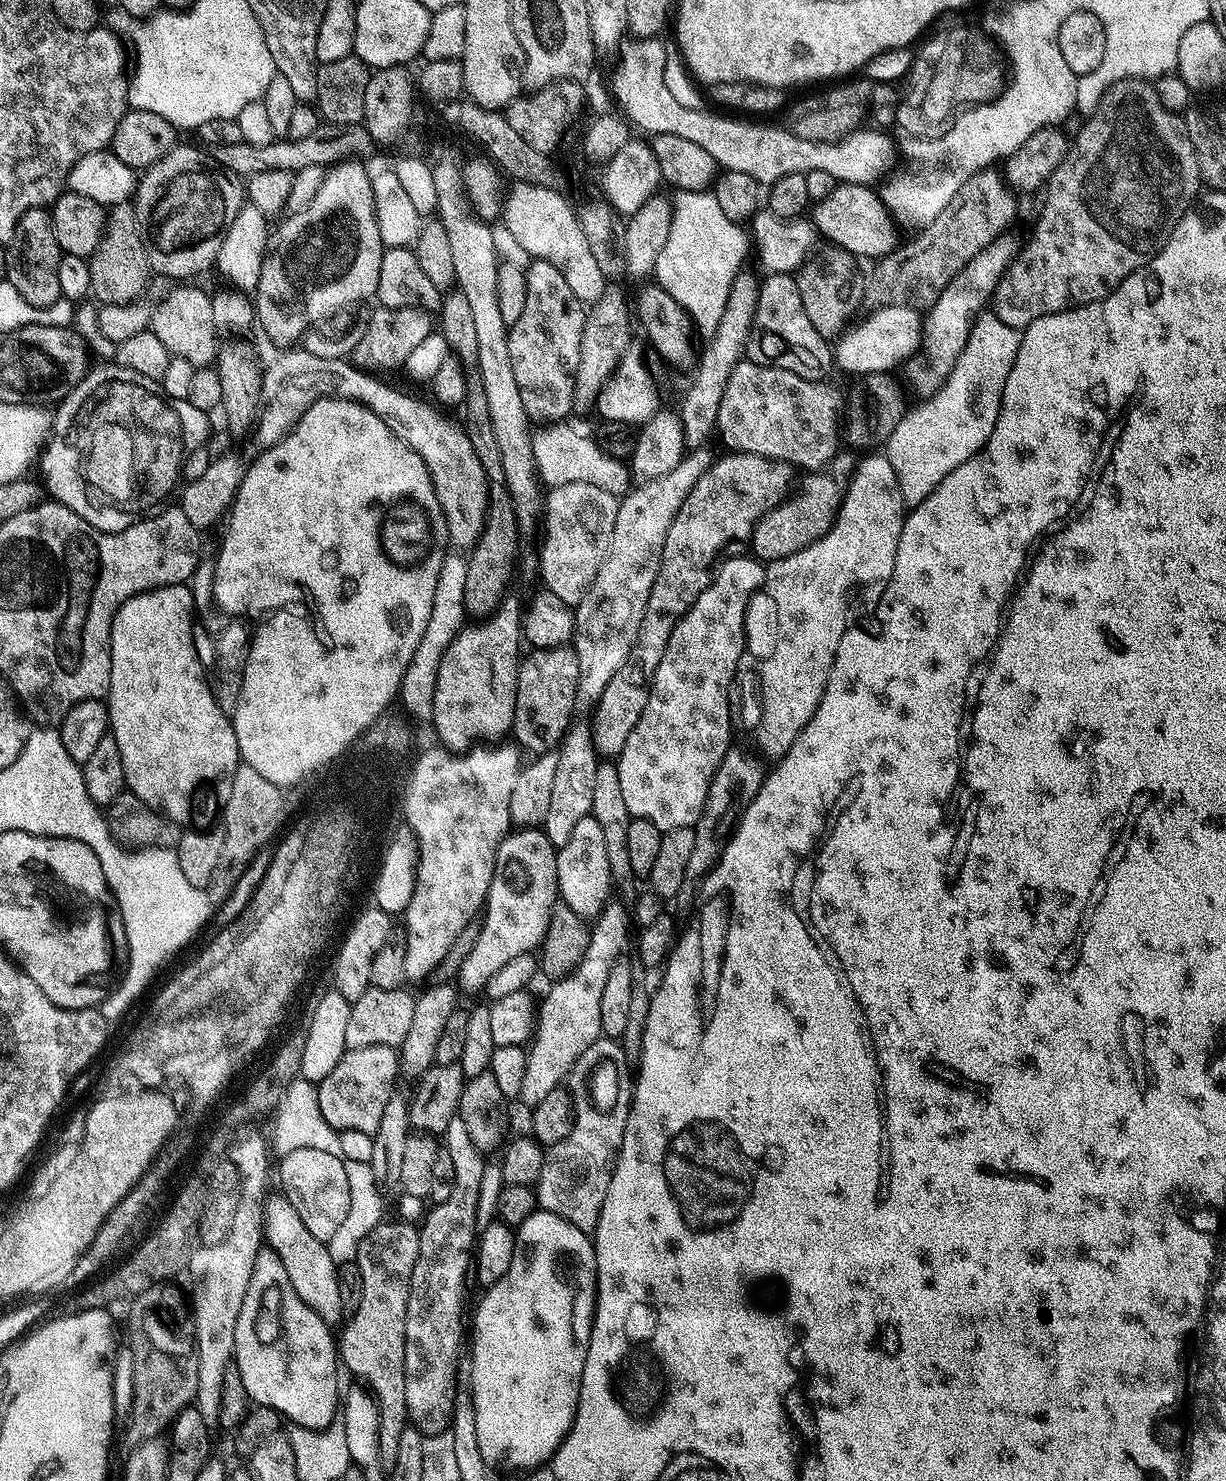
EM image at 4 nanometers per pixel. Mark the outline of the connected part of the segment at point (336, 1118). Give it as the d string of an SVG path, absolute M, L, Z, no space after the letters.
M362 1046L347 1049L338 1066L318 1084L319 1106L325 1125L340 1134L361 1132L365 1138L371 1137L378 1130L378 1122L382 1122L386 1102L394 1099L392 1087L396 1084L396 1076L400 1075L400 1057L395 1048Z

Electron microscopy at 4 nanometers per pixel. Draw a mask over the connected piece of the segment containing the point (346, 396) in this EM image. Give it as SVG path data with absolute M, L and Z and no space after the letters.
M296 350L281 351L284 353L274 357L263 369L260 415L254 426L257 449L273 448L319 400L352 400L366 406L387 422L396 438L420 457L432 475L434 494L446 518L449 541L460 550L473 548L488 518L488 475L463 427L457 421L455 424L447 420L439 407L423 404L418 397L391 388L384 381L387 379L364 372L347 359L318 358L318 354L292 351Z

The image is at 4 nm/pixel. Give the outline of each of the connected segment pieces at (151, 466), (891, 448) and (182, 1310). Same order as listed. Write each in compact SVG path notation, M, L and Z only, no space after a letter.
M115 362L101 364L101 368L85 372L59 401L52 431L38 457L38 469L44 475L42 484L47 495L52 495L49 497L89 520L98 530L121 532L136 523L141 514L151 513L165 503L164 496L170 495L176 479L181 479L186 453L205 447L210 416L198 406L190 406L188 399L169 400L158 391L157 381L142 378L135 370L126 370L126 366Z
M981 312L944 385L933 396L921 399L917 408L909 407L902 422L886 437L886 455L909 509L918 507L950 470L983 450L1000 413L1006 378L1010 378L1014 358L1018 358L1020 334L1021 329L1006 326L995 312Z
M161 1282L153 1285L152 1288L147 1289L139 1296L131 1301L132 1309L128 1312L128 1344L126 1344L127 1351L132 1354L132 1361L134 1362L134 1402L132 1403L132 1413L130 1414L130 1430L128 1431L127 1443L135 1446L142 1443L144 1440L150 1440L161 1435L160 1431L167 1429L172 1421L176 1419L178 1413L183 1408L189 1407L195 1401L196 1391L198 1390L198 1354L196 1353L196 1339L193 1336L193 1321L190 1319L190 1304L184 1296L175 1288L175 1283Z

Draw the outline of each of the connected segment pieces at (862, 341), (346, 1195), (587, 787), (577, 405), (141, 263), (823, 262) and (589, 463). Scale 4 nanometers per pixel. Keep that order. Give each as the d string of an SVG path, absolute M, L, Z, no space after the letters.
M888 305L865 315L860 325L849 327L835 341L834 364L844 372L871 377L881 372L892 372L919 353L924 339L922 316L915 308L906 305Z
M299 1148L279 1157L282 1194L298 1210L298 1218L302 1218L306 1230L325 1242L334 1238L338 1226L346 1219L346 1210L350 1210L350 1178L344 1160L334 1153L327 1148Z
M573 723L558 749L558 766L554 770L554 787L550 793L550 810L546 810L546 818L542 830L561 849L568 843L574 826L582 818L590 815L594 802L594 774L598 767L598 753L592 740L591 723Z
M609 291L596 300L594 307L587 313L584 329L582 330L582 350L578 358L578 370L574 382L573 413L592 412L596 407L596 400L600 397L604 383L612 377L612 371L620 364L624 351L633 343L632 328L628 325L630 304L624 301L620 292Z
M131 203L111 205L106 216L104 236L94 254L87 257L90 266L91 295L97 296L100 304L131 304L139 301L148 284L150 269L144 239L138 226L136 209Z
M822 248L805 260L795 277L806 318L810 318L814 330L818 330L824 340L832 342L853 323L852 315L861 311L866 276L864 272L860 273L860 268L856 265L859 264L857 257L850 255L845 248Z
M568 422L549 424L541 427L540 433L537 431L533 435L536 469L541 481L549 489L566 486L570 482L586 482L590 486L598 486L598 490L606 490L606 494L623 497L634 480L629 465L603 452L591 435L583 436L582 433L575 432L570 425Z

